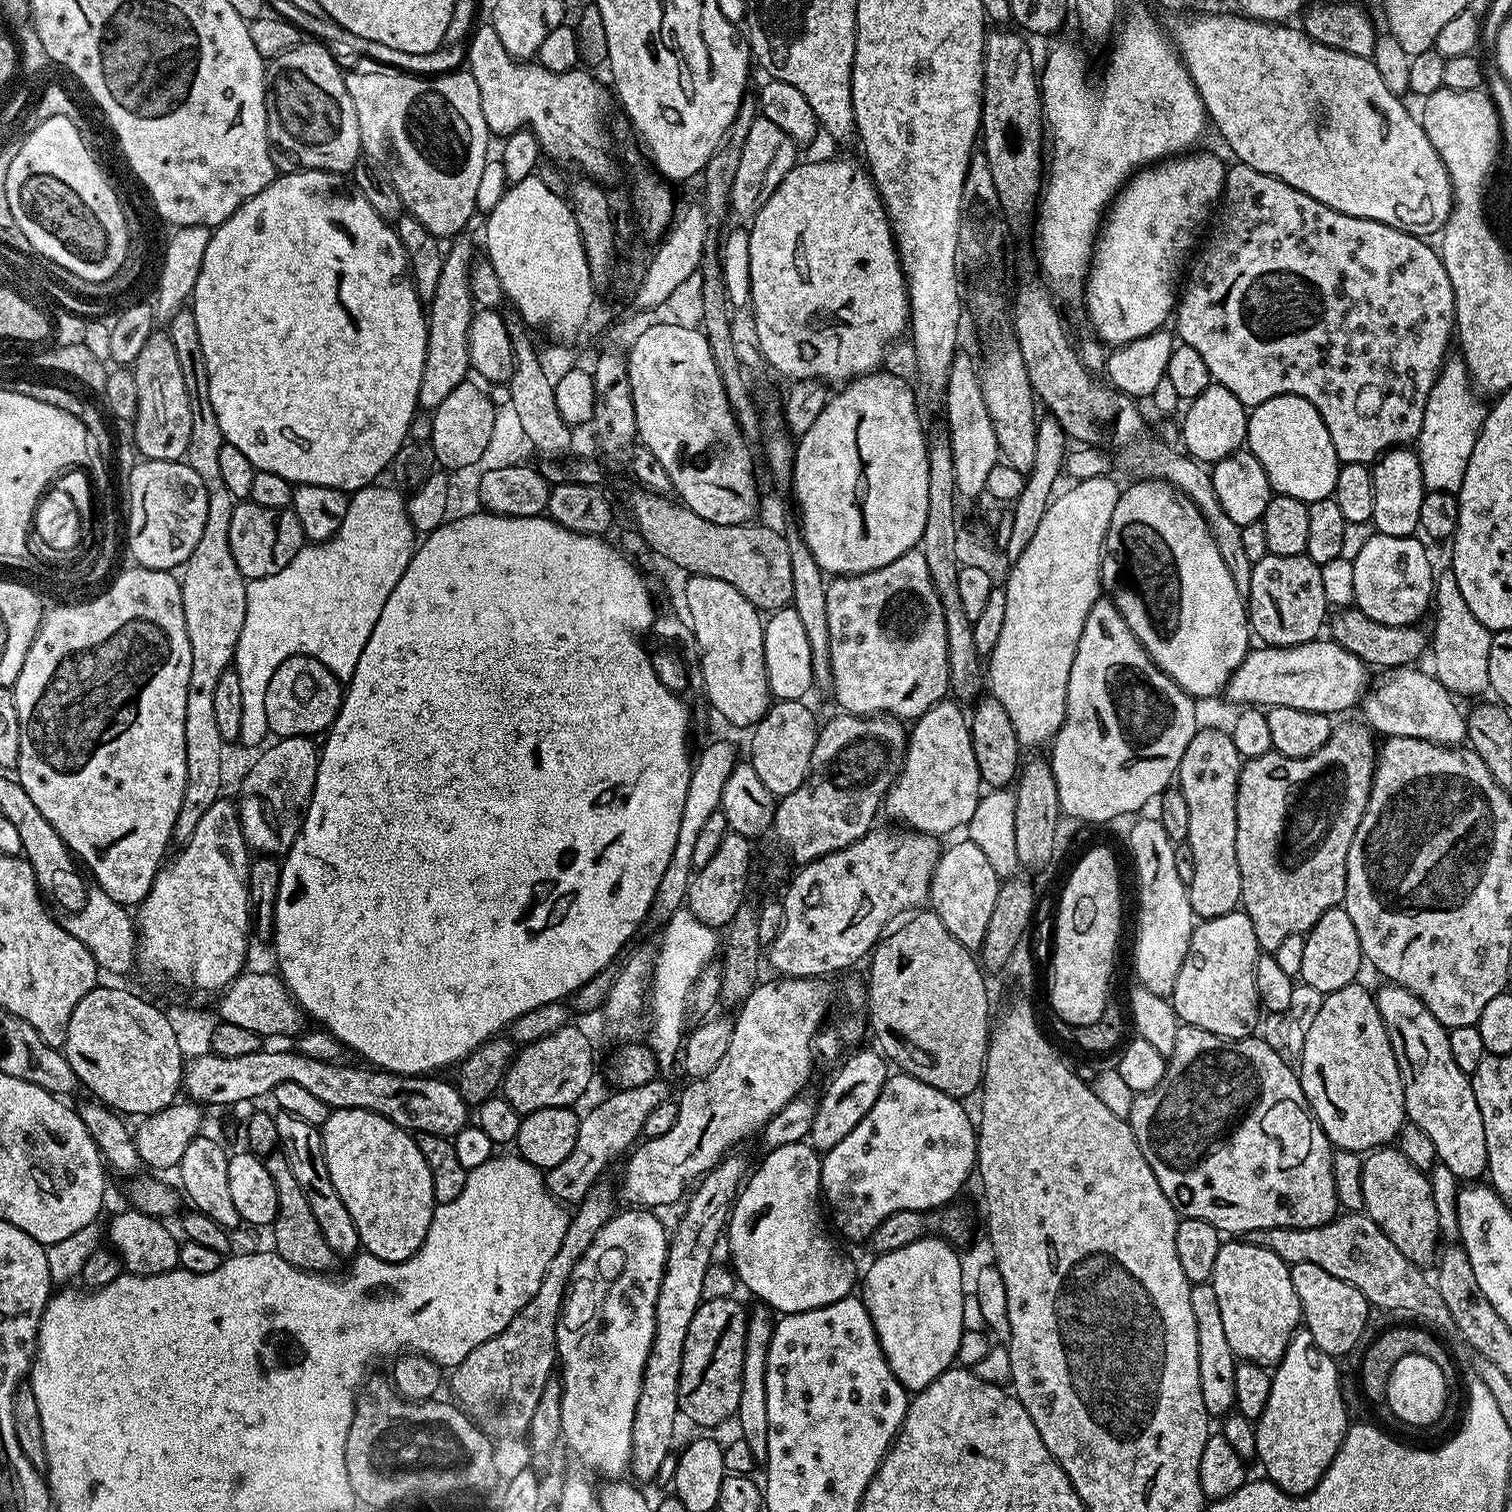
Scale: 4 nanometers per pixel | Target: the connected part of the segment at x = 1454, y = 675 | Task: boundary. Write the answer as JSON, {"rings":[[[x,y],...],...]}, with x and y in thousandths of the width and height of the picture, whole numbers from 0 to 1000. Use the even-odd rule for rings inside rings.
{"rings":[[[955,376],[955,378],[950,379],[948,384],[947,399],[948,405],[950,402],[950,409],[946,421],[946,433],[948,434],[947,443],[950,449],[954,451],[958,457],[963,460],[967,460],[967,459],[976,460],[981,457],[983,458],[985,456],[985,433],[987,419],[986,416],[980,413],[980,411],[978,411],[978,409],[973,405],[972,401],[970,400],[967,392],[964,390],[964,382],[959,376]]]}

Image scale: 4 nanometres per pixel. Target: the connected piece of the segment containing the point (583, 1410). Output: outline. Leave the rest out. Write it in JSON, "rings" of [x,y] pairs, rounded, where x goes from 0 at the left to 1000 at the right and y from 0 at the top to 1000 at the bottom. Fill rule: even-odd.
{"rings":[[[408,801],[380,837],[368,878],[369,912],[373,916],[372,952],[385,970],[402,976],[399,978],[412,977],[410,976],[418,970],[419,937],[426,913],[426,904],[433,888],[435,853],[438,851],[443,819],[442,813],[439,813],[433,801],[415,801],[418,802]]]}

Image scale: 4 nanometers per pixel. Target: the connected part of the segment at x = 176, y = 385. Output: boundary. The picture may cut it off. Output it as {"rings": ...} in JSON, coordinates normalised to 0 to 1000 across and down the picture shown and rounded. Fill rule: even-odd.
{"rings":[[[103,218],[99,224],[97,224],[97,229],[94,229],[94,234],[91,234],[89,241],[89,249],[91,254],[91,269],[89,280],[87,281],[87,288],[90,290],[90,296],[92,300],[97,304],[122,304],[124,301],[124,296],[126,295],[126,263],[123,261],[123,253],[120,253],[120,245],[118,243],[118,234],[115,231],[115,226],[112,226],[110,219]]]}

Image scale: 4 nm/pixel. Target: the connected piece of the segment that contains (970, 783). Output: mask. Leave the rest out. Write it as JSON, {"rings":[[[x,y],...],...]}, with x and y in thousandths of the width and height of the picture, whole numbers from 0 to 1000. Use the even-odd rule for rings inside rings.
{"rings":[[[625,462],[618,468],[606,475],[601,482],[599,491],[598,504],[596,505],[595,513],[591,516],[583,530],[585,538],[599,544],[601,548],[611,550],[614,552],[624,553],[634,547],[638,547],[646,536],[646,531],[649,526],[649,517],[647,509],[646,502],[644,500],[642,481],[640,473],[633,464]]]}

